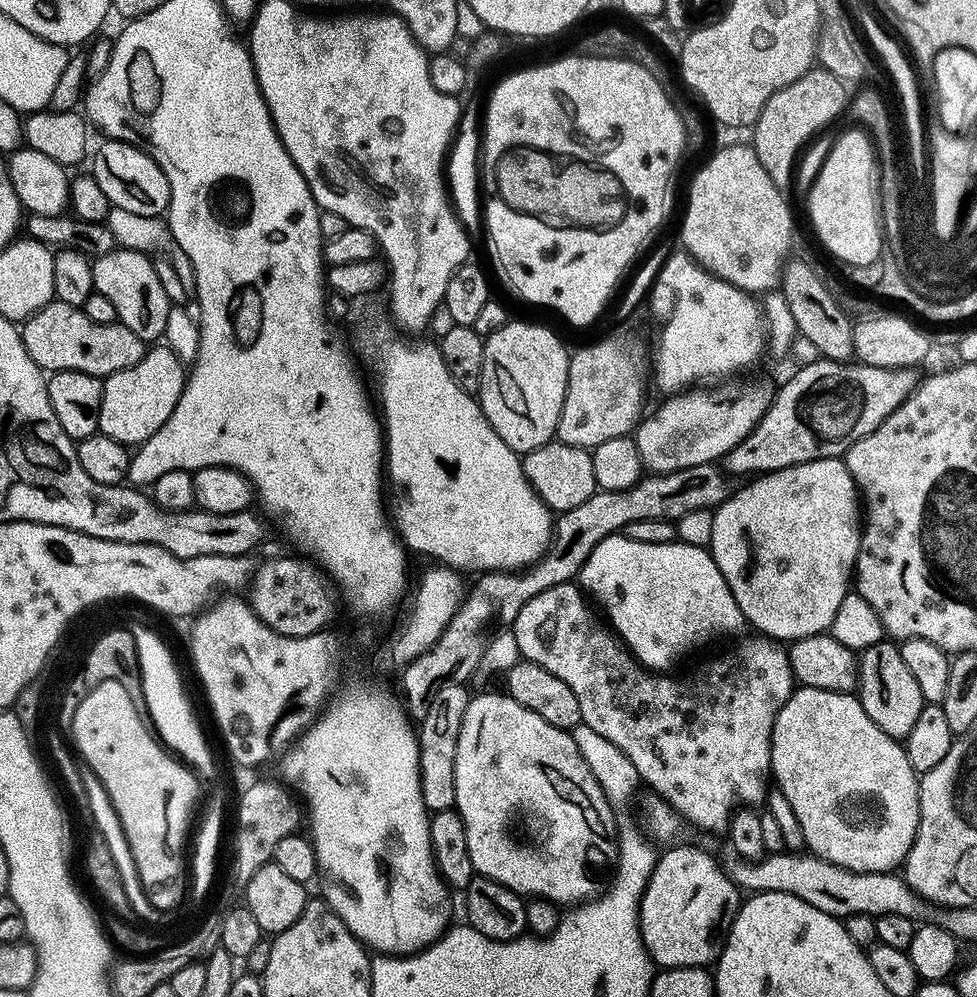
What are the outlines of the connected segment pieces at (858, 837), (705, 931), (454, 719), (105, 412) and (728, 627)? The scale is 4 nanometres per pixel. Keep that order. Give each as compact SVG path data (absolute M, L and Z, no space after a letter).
M797 687L793 691L792 697L786 702L786 706L782 706L782 710L774 722L770 776L775 787L780 788L782 794L786 796L787 801L793 807L794 815L798 818L798 825L801 826L804 835L804 843L811 855L821 856L826 862L855 872L892 872L903 865L904 859L908 857L908 851L912 849L912 843L920 825L920 781L918 774L913 770L910 758L904 751L901 741L890 738L890 734L878 730L878 726L874 726L870 714L866 714L866 710L853 693Z
M700 848L661 851L640 899L640 937L653 965L661 969L715 965L741 903L741 889L710 853Z
M462 684L442 686L430 702L430 710L418 724L420 742L420 785L422 798L429 813L451 813L456 807L454 786L454 762L458 758L458 734L462 730L462 718L470 699L469 689Z
M152 346L145 351L143 358L130 370L118 370L118 374L110 374L104 380L102 394L102 410L100 411L99 435L114 438L114 442L125 446L145 444L159 430L162 422L174 414L174 406L178 406L178 398L184 392L186 364L168 346Z
M623 534L608 536L598 542L590 558L586 558L578 584L593 601L596 599L604 607L609 620L607 623L614 629L615 635L621 641L628 636L624 642L628 651L637 660L644 656L640 663L649 670L668 670L679 656L706 643L711 636L732 636L746 624L726 578L722 578L722 570L718 570L711 551L704 546L683 542L651 544L631 540Z

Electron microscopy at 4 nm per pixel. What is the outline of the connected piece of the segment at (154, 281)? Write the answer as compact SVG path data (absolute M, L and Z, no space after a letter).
M117 247L115 251L92 260L92 273L95 291L114 305L119 323L134 330L136 337L145 342L156 342L164 336L170 303L155 272L154 263L145 253Z

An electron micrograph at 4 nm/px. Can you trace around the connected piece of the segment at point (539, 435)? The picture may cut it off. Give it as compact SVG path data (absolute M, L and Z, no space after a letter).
M515 320L494 330L484 341L478 399L498 438L510 450L523 454L553 443L566 398L570 352L550 329Z

